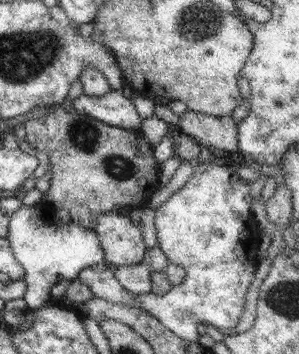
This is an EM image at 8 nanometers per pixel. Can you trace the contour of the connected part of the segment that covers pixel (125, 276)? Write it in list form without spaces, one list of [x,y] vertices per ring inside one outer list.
[[[145,256],[141,263],[114,268],[115,278],[125,291],[133,295],[152,293],[150,258]]]

